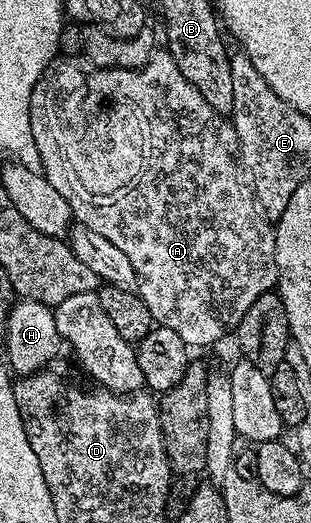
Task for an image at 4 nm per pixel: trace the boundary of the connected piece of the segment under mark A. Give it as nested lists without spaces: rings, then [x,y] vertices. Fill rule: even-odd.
[[[157,49],[152,58],[146,63],[146,76],[139,76],[136,70],[127,68],[108,68],[108,74],[100,74],[102,82],[100,88],[88,92],[88,88],[62,88],[60,90],[42,90],[34,88],[32,97],[32,111],[30,125],[34,139],[33,151],[38,152],[42,159],[41,171],[56,186],[60,198],[68,202],[71,213],[76,217],[77,223],[83,224],[89,230],[96,231],[101,237],[112,242],[117,249],[124,251],[132,262],[138,279],[137,293],[148,306],[155,325],[176,330],[180,338],[191,349],[197,350],[205,344],[212,344],[220,339],[226,331],[237,329],[238,323],[248,314],[248,306],[260,298],[260,294],[271,291],[278,283],[278,267],[276,266],[276,238],[274,237],[275,225],[260,211],[258,201],[254,198],[254,189],[248,179],[248,173],[242,166],[238,155],[238,135],[233,123],[224,118],[223,113],[217,112],[208,102],[204,102],[202,93],[198,93],[188,79],[184,78],[174,58],[167,49]],[[84,96],[94,96],[96,100],[84,100]],[[112,96],[112,102],[102,102],[98,98]]]

